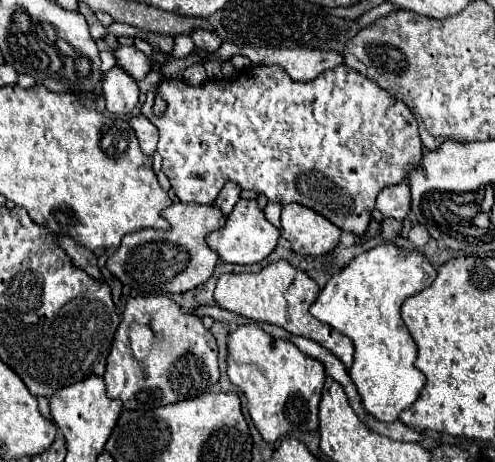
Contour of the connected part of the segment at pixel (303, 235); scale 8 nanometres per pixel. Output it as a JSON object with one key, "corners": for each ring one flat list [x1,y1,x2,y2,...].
{"corners":[[285,205,281,211,281,235,299,255,325,255,339,243,341,231,313,209]]}

